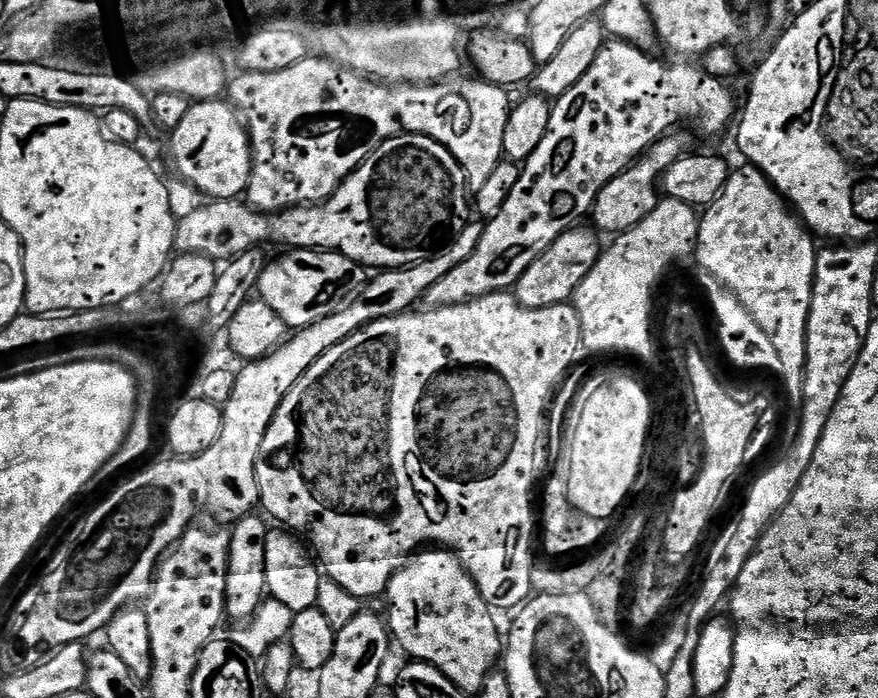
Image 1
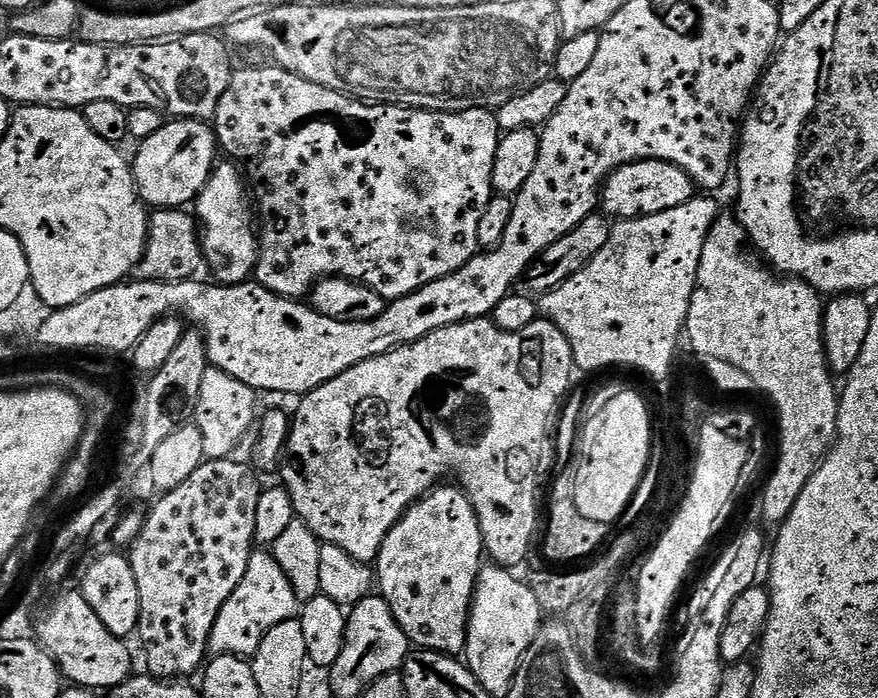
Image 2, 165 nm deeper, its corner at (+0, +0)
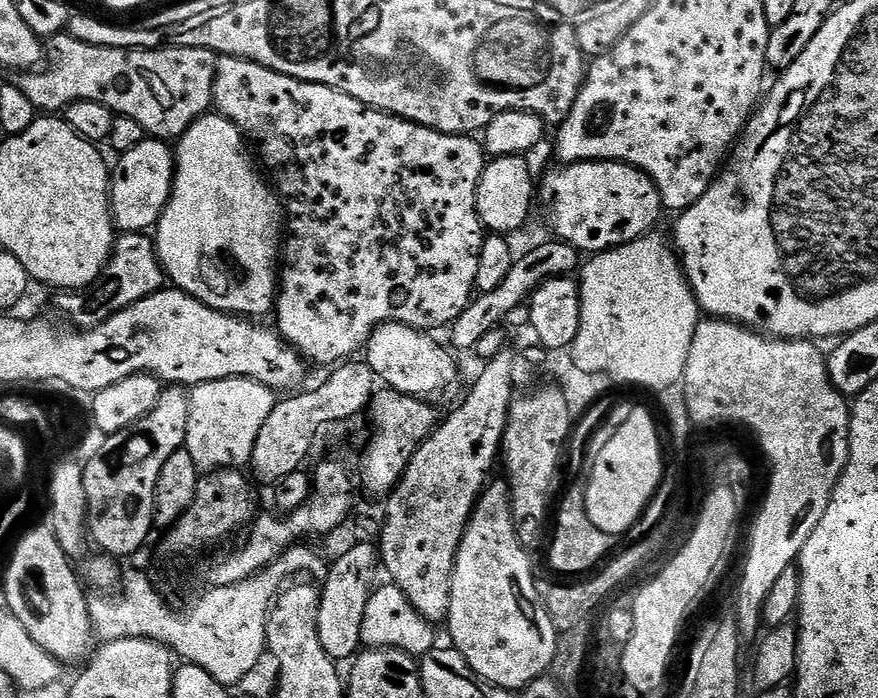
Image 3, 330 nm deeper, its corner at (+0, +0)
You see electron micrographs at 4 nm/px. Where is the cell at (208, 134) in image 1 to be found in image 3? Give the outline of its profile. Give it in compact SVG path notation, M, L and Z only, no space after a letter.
M145 138L138 146L119 157L110 172L108 207L112 223L121 233L147 233L164 212L164 206L172 192L174 152L165 141Z

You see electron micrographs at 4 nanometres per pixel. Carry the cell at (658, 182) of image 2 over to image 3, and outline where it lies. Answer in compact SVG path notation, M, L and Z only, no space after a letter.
M585 160L582 164L569 164L552 172L544 180L544 200L548 203L548 224L556 231L557 241L569 244L577 253L595 254L634 242L639 236L649 235L662 213L660 195L654 182L631 164L618 164L614 160Z

